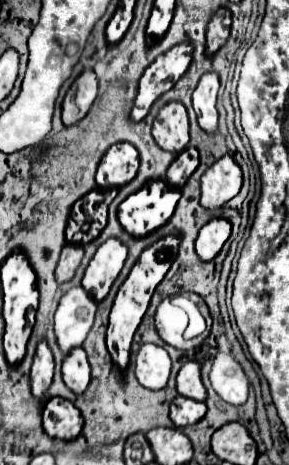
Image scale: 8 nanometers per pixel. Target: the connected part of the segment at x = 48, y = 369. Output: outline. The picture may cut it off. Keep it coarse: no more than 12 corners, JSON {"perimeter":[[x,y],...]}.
{"perimeter":[[41,340],[31,368],[33,396],[53,380],[53,354]]}

